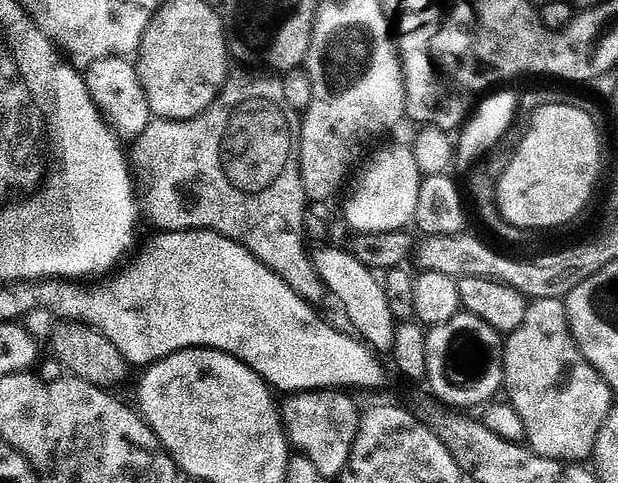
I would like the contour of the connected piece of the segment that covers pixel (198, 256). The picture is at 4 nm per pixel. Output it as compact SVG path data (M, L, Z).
M194 229L192 231L160 232L156 235L158 236L149 244L146 254L140 255L118 278L112 282L106 280L87 285L87 289L90 292L98 292L98 296L102 296L102 300L106 300L106 304L114 304L114 312L110 312L110 332L102 332L102 334L116 346L116 350L122 354L131 367L149 367L172 353L182 352L184 349L216 349L236 357L266 381L266 364L270 364L270 352L274 352L274 360L278 360L278 340L282 340L282 344L286 344L286 348L290 348L290 356L294 356L294 344L298 344L298 340L302 340L302 308L311 308L312 306L307 299L300 297L296 291L292 290L282 277L258 261L244 247L218 232Z

